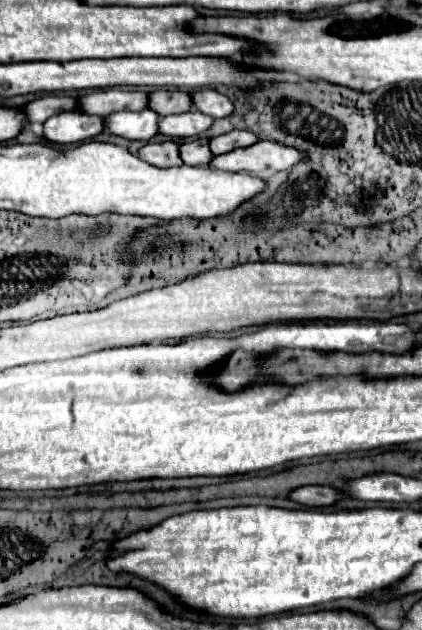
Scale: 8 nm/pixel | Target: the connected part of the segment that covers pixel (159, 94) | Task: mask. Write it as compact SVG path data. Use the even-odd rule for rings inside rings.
M157 90L151 92L151 110L155 110L161 116L169 116L169 114L183 114L189 112L193 106L193 98L189 92L181 92L181 90Z

